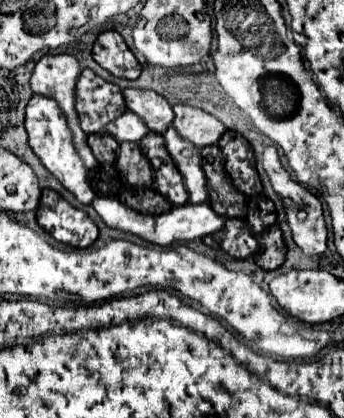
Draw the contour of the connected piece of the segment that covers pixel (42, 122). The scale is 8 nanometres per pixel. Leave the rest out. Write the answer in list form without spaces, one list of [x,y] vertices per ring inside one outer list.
[[[34,95],[30,99],[30,103],[26,105],[26,131],[28,131],[28,143],[30,149],[38,155],[38,159],[42,161],[42,165],[84,205],[90,205],[94,199],[94,191],[88,185],[88,177],[86,177],[86,169],[74,149],[72,143],[72,133],[66,125],[66,117],[62,113],[62,109],[58,107],[58,103],[54,99],[42,97],[42,95]]]

